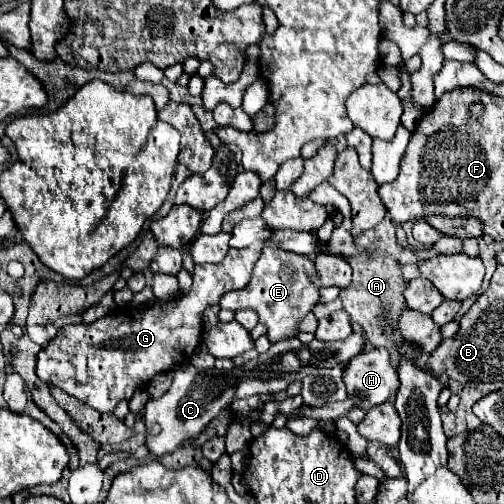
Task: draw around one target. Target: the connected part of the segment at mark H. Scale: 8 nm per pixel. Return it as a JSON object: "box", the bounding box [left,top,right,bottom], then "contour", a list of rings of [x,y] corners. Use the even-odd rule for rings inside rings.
{"box":[342,349,400,411],"contour":[[[370,349],[360,357],[350,359],[342,379],[346,383],[348,397],[364,411],[386,401],[394,401],[400,385],[386,349]]]}

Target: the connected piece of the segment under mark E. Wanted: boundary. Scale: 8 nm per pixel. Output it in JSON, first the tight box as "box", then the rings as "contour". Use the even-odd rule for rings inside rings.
{"box":[220,243,318,343],"contour":[[[270,243],[264,247],[264,251],[254,267],[250,283],[244,289],[222,295],[220,307],[230,309],[230,311],[256,309],[264,317],[272,315],[272,331],[266,333],[272,343],[288,339],[288,337],[296,337],[298,321],[308,311],[312,311],[312,307],[318,303],[318,287],[312,285],[312,281],[310,281],[310,275],[314,275],[314,273],[316,273],[314,263],[308,257],[278,249],[274,243]]]}

